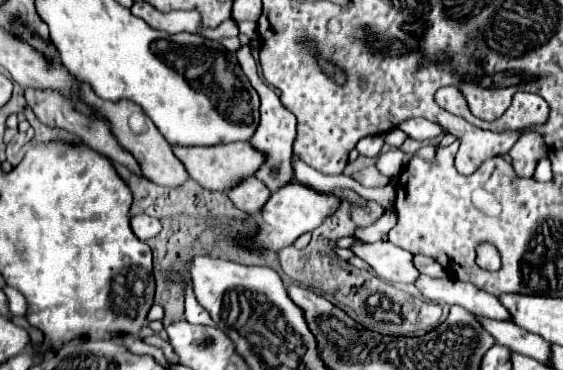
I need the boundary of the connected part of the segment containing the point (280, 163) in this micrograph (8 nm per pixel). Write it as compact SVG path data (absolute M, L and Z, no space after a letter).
M242 46L238 52L236 52L236 58L244 70L244 74L248 76L250 84L254 86L254 90L258 92L260 96L260 124L252 136L252 146L256 146L258 150L264 150L268 154L268 162L256 172L256 178L260 178L270 190L276 190L280 186L284 186L284 182L290 182L294 178L292 174L292 142L294 142L294 136L296 136L296 116L280 102L280 98L274 94L274 90L270 90L256 74L256 62L252 58L252 50L250 46Z

